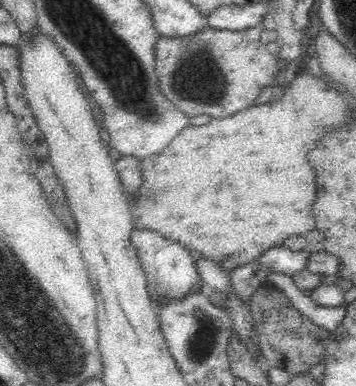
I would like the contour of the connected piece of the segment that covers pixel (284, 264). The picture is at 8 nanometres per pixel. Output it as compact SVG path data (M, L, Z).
M283 246L267 249L263 254L260 254L256 260L261 263L263 269L267 272L277 272L286 275L297 274L299 270L305 269L307 266L307 256L309 251L292 251Z

